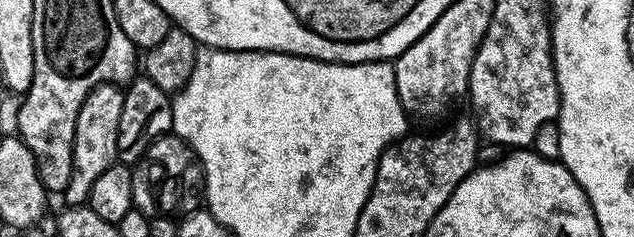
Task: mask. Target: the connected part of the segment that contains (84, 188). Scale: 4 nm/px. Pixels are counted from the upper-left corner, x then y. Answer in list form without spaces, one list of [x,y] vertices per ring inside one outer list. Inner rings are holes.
[[[97,85],[86,96],[80,111],[76,115],[74,132],[74,166],[72,175],[66,184],[65,200],[74,207],[82,207],[89,202],[92,185],[108,167],[118,161],[116,135],[120,131],[120,110],[124,107],[124,92],[117,85]]]

